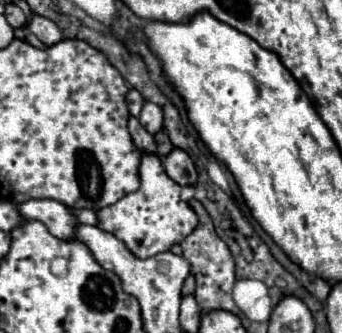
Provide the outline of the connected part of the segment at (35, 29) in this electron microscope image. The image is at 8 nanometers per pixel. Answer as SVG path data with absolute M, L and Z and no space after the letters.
M33 16L33 20L29 22L29 30L41 40L45 42L47 46L53 46L57 42L63 40L63 34L61 30L57 28L55 22L51 22L49 18L43 18L43 16Z

